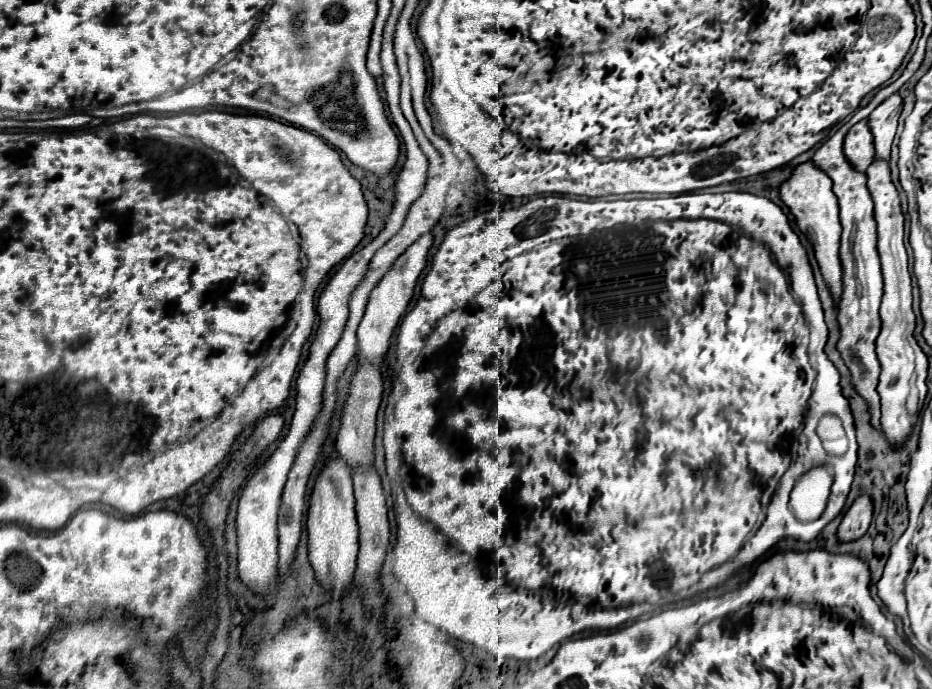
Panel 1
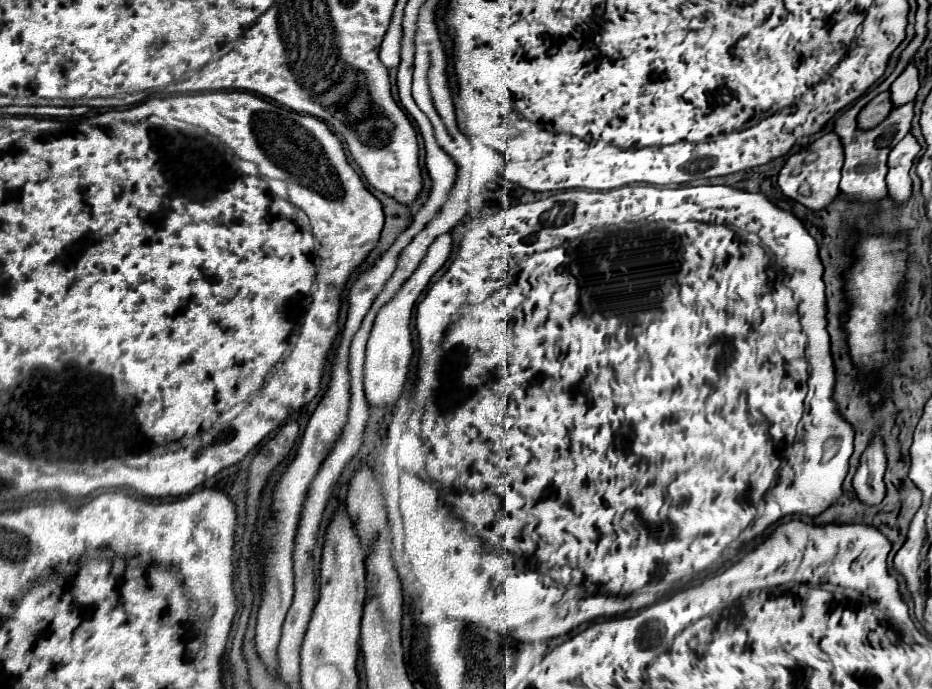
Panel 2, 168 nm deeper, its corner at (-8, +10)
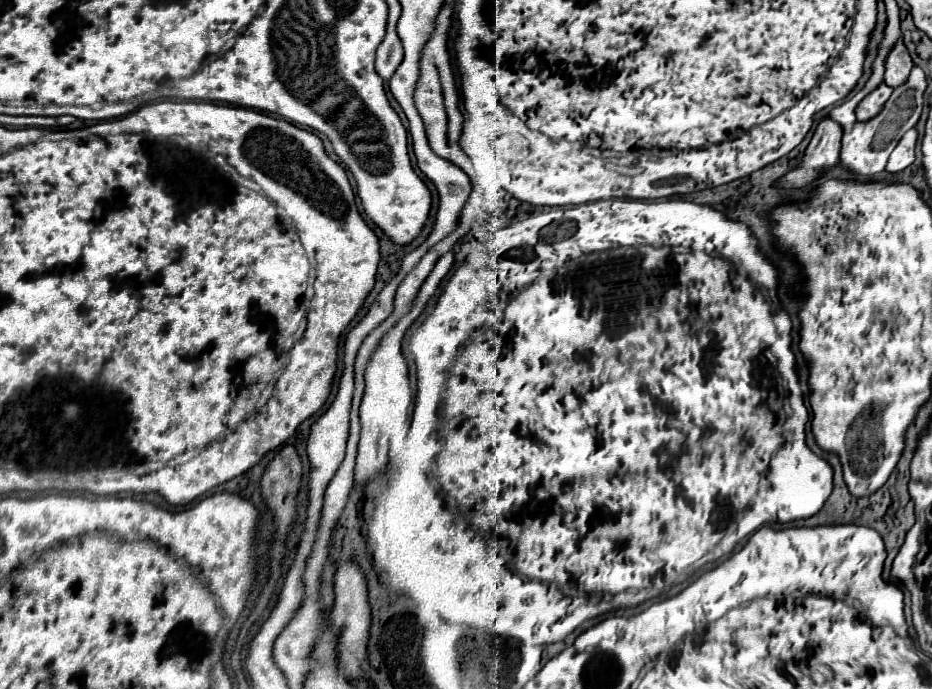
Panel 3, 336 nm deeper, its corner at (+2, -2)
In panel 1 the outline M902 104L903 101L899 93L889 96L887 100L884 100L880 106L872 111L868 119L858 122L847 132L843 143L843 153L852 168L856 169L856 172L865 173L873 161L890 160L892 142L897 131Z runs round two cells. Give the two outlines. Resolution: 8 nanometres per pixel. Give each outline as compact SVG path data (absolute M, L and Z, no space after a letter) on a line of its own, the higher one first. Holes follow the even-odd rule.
M899 93L889 96L868 117L868 126L873 136L875 149L873 161L889 161L899 116L902 112L902 98Z
M867 119L858 122L847 132L843 153L856 172L865 173L866 169L872 165L875 149Z

